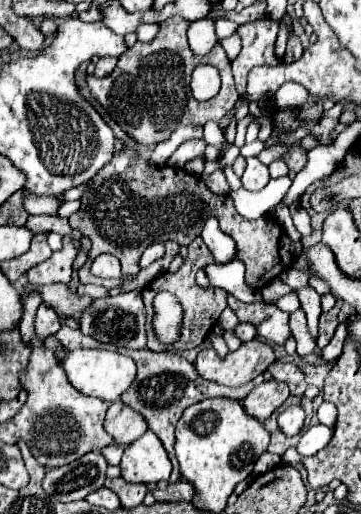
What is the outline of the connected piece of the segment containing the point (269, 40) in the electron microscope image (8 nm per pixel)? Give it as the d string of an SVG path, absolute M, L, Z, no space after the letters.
M268 18L238 28L238 36L242 38L242 52L232 62L232 70L240 94L244 94L246 76L254 66L262 66L262 64L276 66L276 58L274 58L276 34L278 34L278 24Z

